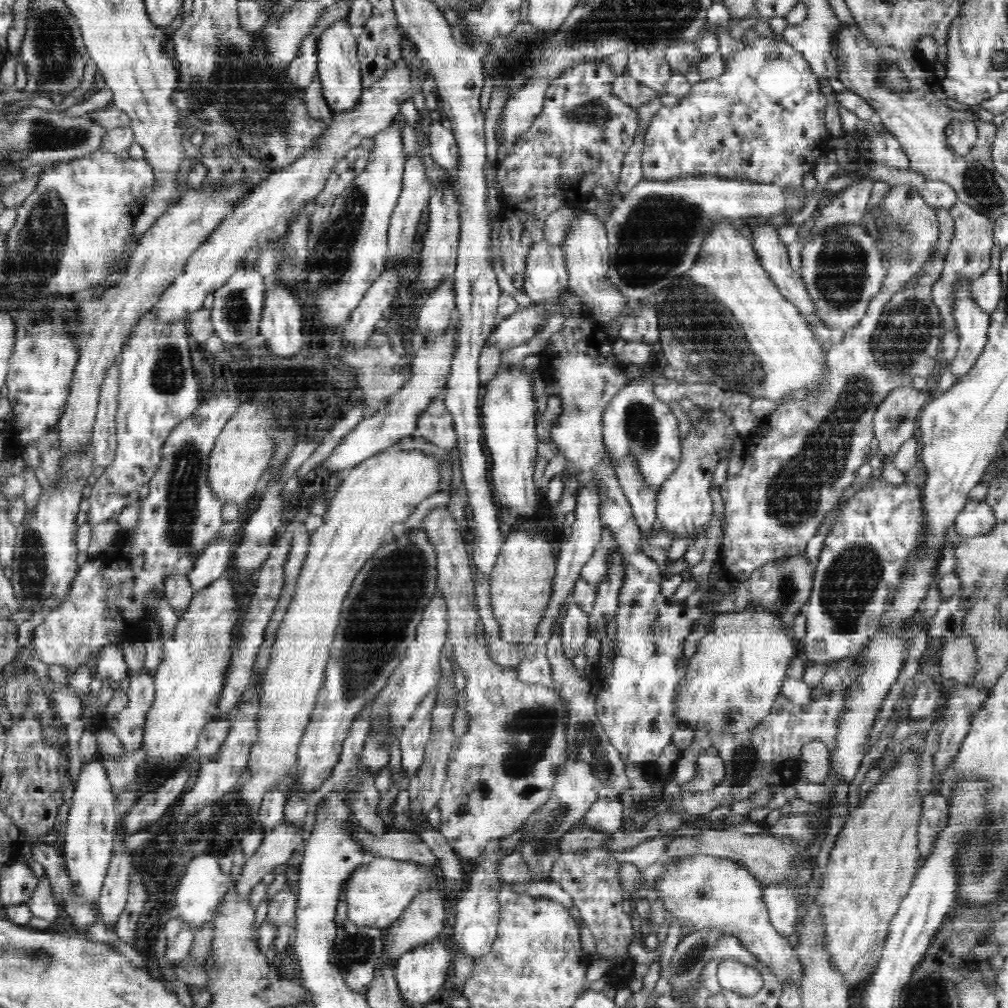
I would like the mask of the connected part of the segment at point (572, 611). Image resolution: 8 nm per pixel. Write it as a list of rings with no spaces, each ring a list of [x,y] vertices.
[[[572,599],[572,604],[564,612],[560,630],[564,658],[573,660],[576,654],[583,650],[584,642],[588,638],[588,624],[589,615]]]

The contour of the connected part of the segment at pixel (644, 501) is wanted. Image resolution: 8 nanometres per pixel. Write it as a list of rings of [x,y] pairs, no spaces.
[[[622,458],[614,468],[614,476],[630,503],[640,532],[656,534],[652,531],[652,524],[657,520],[657,494],[643,486],[643,478],[639,478],[638,472],[634,458]]]

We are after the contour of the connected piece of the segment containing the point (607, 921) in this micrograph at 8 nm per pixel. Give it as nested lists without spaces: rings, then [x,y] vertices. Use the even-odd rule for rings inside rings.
[[[598,847],[586,848],[578,852],[566,852],[554,861],[549,876],[552,881],[558,882],[562,890],[565,890],[574,900],[574,907],[580,911],[580,917],[594,936],[596,951],[598,951],[596,958],[612,964],[605,975],[610,980],[608,985],[618,990],[628,987],[634,980],[633,968],[638,963],[634,963],[628,954],[628,948],[635,939],[632,926],[635,920],[622,908],[626,892],[618,880],[620,863],[612,858],[612,853],[612,850]]]

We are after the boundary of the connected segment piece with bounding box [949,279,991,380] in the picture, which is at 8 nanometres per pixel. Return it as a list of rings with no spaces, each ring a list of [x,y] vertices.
[[[968,279],[955,282],[952,316],[959,336],[959,349],[952,362],[951,373],[958,380],[970,372],[986,346],[990,326],[990,313],[984,313],[972,299],[972,287]]]

